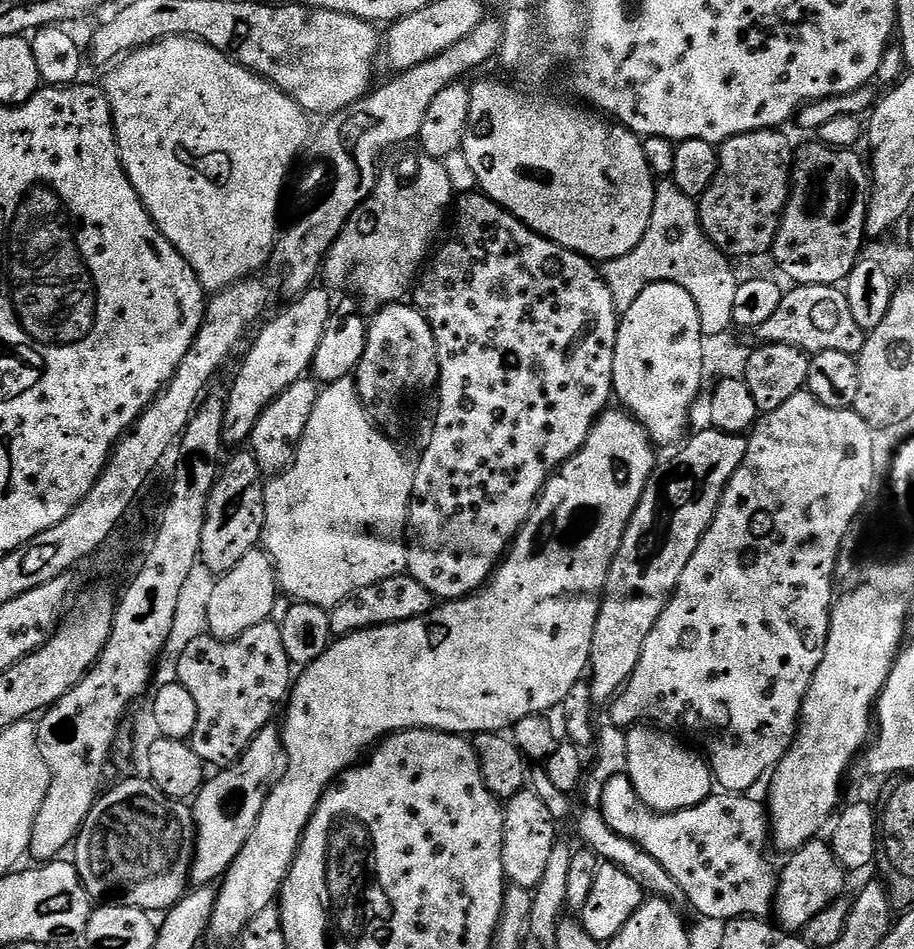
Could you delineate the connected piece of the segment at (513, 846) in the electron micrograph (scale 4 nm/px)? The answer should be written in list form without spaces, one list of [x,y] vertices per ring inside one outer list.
[[[531,790],[518,793],[503,805],[504,841],[502,842],[502,866],[509,885],[535,890],[545,877],[550,852],[558,839],[558,822],[546,810],[542,798]]]

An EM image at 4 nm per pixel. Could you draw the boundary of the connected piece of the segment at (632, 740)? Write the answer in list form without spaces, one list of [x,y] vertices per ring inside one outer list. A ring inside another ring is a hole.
[[[634,726],[627,733],[627,770],[626,774],[631,778],[631,784],[635,792],[639,794],[643,802],[652,811],[677,812],[690,806],[701,804],[714,790],[714,777],[712,769],[707,761],[696,754],[693,757],[686,749],[682,748],[676,741],[672,740],[667,733],[656,731],[650,726]]]

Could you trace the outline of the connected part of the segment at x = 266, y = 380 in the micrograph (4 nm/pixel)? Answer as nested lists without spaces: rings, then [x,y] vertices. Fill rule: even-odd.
[[[313,286],[301,296],[295,297],[288,305],[261,330],[256,336],[256,341],[248,348],[240,369],[236,372],[236,381],[232,389],[226,392],[224,402],[224,442],[228,446],[244,446],[252,439],[252,431],[266,406],[278,394],[282,394],[291,384],[305,379],[309,375],[314,358],[314,350],[318,350],[318,342],[322,342],[322,330],[326,330],[326,322],[331,318],[334,311],[332,304],[333,293],[324,286]]]

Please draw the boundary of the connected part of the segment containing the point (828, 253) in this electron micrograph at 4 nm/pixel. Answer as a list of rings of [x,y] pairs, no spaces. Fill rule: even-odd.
[[[819,142],[795,153],[792,190],[770,249],[770,256],[792,279],[793,285],[843,285],[861,259],[860,247],[866,244],[864,227],[870,199],[870,172],[858,153]]]

